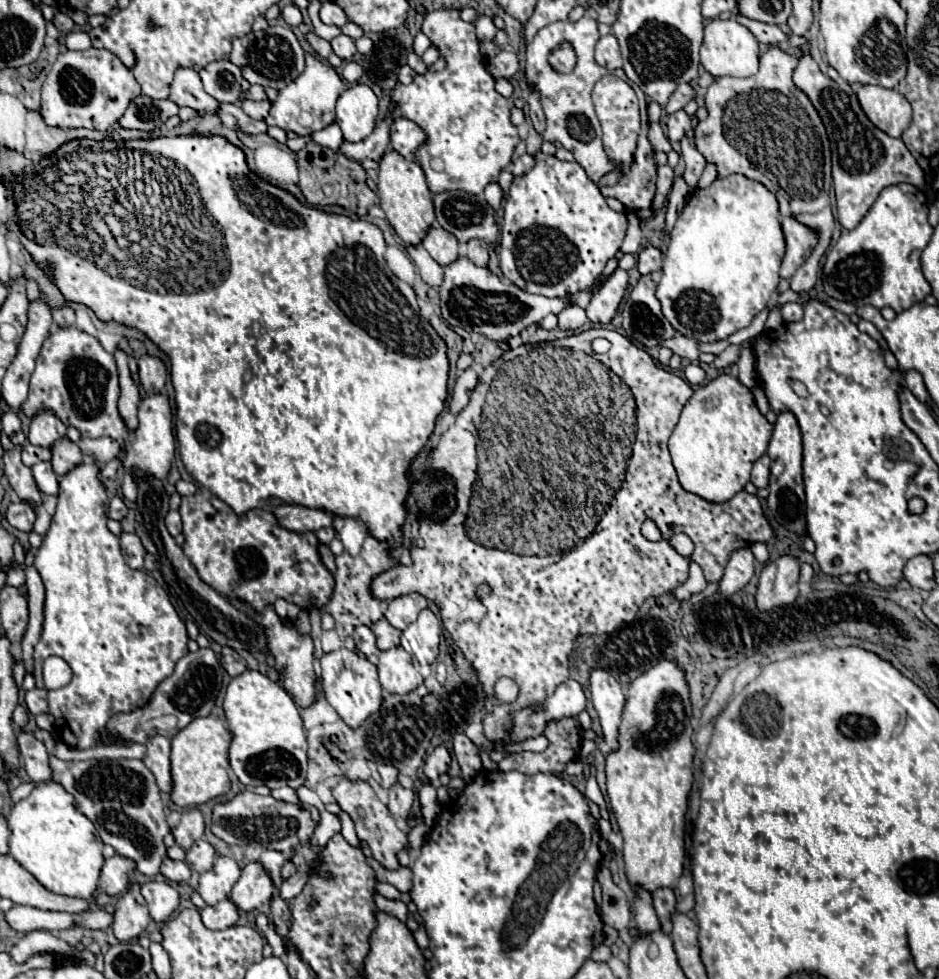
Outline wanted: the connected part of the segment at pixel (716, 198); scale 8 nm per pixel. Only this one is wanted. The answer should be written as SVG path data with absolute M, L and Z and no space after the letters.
M731 175L723 181L715 179L705 189L695 189L671 231L671 243L663 259L663 277L657 285L657 299L661 301L665 319L677 333L699 343L727 339L735 331L747 327L773 299L781 279L779 265L783 255L785 239L779 225L779 205L765 185L743 175Z

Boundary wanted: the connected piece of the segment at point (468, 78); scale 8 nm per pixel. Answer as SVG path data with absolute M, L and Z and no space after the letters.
M437 9L425 15L421 31L433 41L433 47L439 49L439 55L445 59L447 67L437 73L419 75L409 85L397 83L393 97L391 97L391 115L395 119L411 119L415 121L427 135L429 141L415 153L415 159L419 161L431 195L437 195L441 191L449 189L461 189L467 193L483 193L487 183L497 181L501 169L505 169L511 163L515 145L519 143L517 127L511 123L511 109L513 99L505 99L495 89L495 79L487 71L487 63L483 53L479 51L479 39L475 33L473 23L465 23L459 15L459 9Z

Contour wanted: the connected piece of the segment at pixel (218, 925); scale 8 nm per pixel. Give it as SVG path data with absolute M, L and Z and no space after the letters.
M221 901L219 905L201 909L201 917L203 917L203 923L207 929L219 931L219 929L227 929L227 927L237 925L239 911L235 909L235 905L231 901Z

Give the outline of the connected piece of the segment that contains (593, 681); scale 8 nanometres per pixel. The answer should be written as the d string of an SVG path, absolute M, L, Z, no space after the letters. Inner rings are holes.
M591 667L589 671L589 689L591 701L599 713L603 727L603 743L599 743L599 749L603 755L607 755L611 749L617 747L617 727L625 697L619 681L607 669L599 667Z

